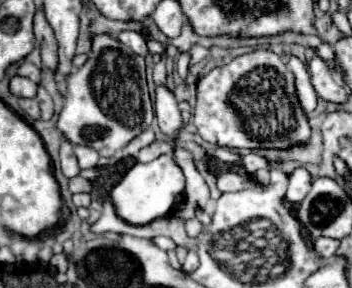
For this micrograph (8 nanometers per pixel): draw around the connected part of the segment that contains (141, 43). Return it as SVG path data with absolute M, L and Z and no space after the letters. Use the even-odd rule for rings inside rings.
M123 31L123 33L119 33L117 35L117 39L123 43L123 45L127 45L127 47L131 47L137 55L147 55L149 51L147 51L147 41L143 39L143 35L139 35L139 33L135 33L135 31Z

